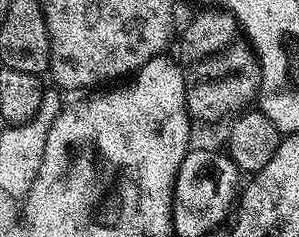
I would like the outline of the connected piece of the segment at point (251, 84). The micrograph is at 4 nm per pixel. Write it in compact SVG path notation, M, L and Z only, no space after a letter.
M234 40L226 50L220 50L196 63L192 70L191 76L185 80L185 106L189 110L190 119L196 121L197 118L201 122L217 122L225 117L228 119L248 107L261 90L260 58L252 46L243 40Z

